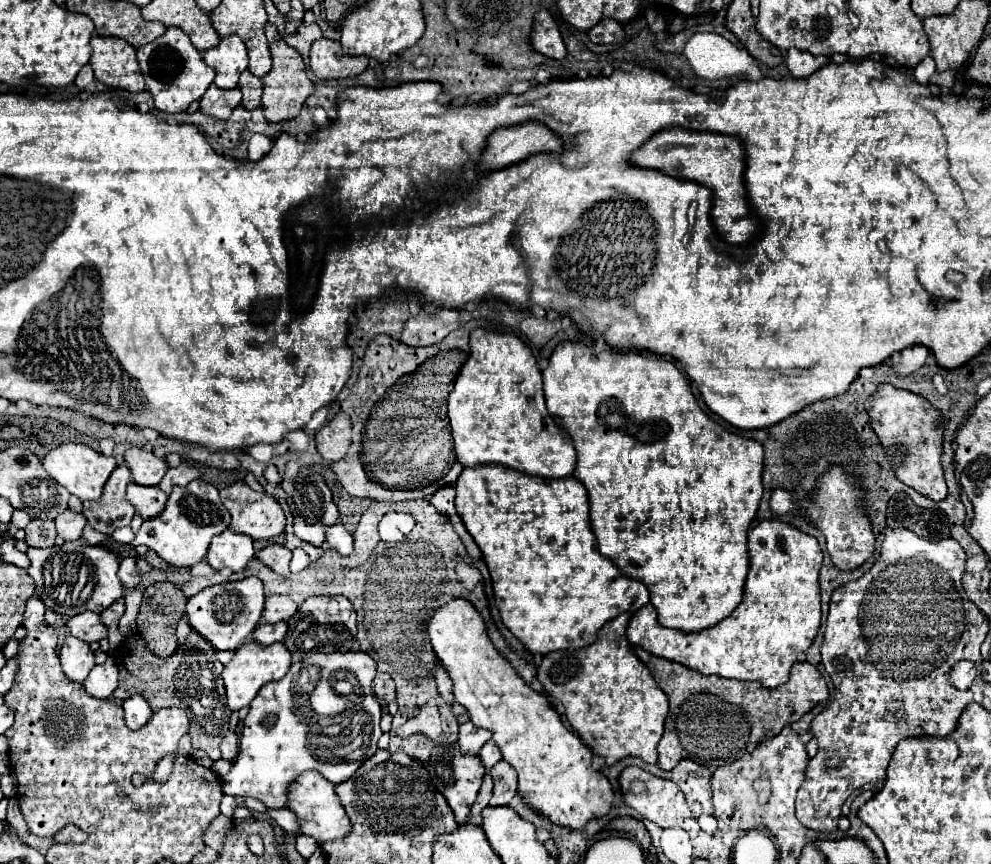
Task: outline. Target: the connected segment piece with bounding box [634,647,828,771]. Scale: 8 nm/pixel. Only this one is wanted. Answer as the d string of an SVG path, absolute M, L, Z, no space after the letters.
M634 647L634 651L670 699L670 715L666 717L664 735L658 745L658 767L662 771L674 769L682 759L692 759L710 769L732 763L758 743L766 741L766 737L776 737L782 727L798 721L816 703L828 699L824 677L806 661L792 665L788 683L766 689L760 683L702 675L680 663L660 659L640 647Z

